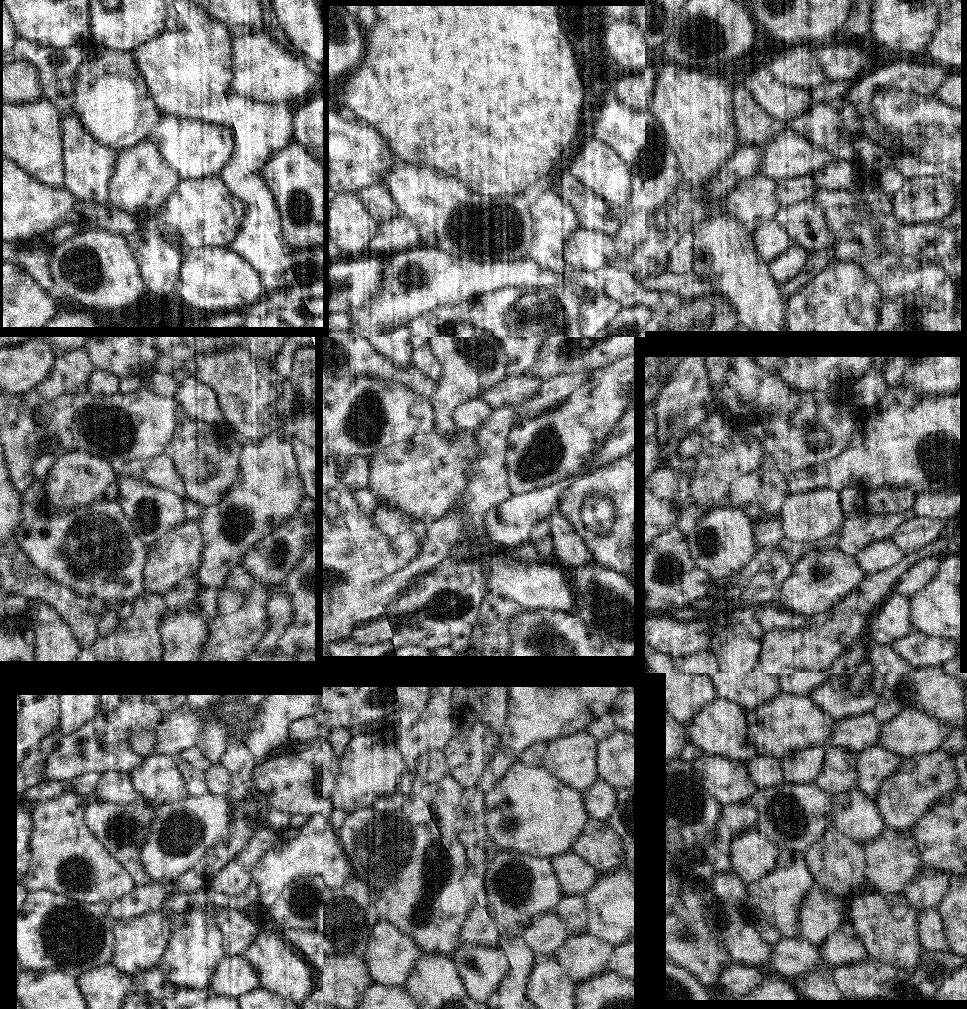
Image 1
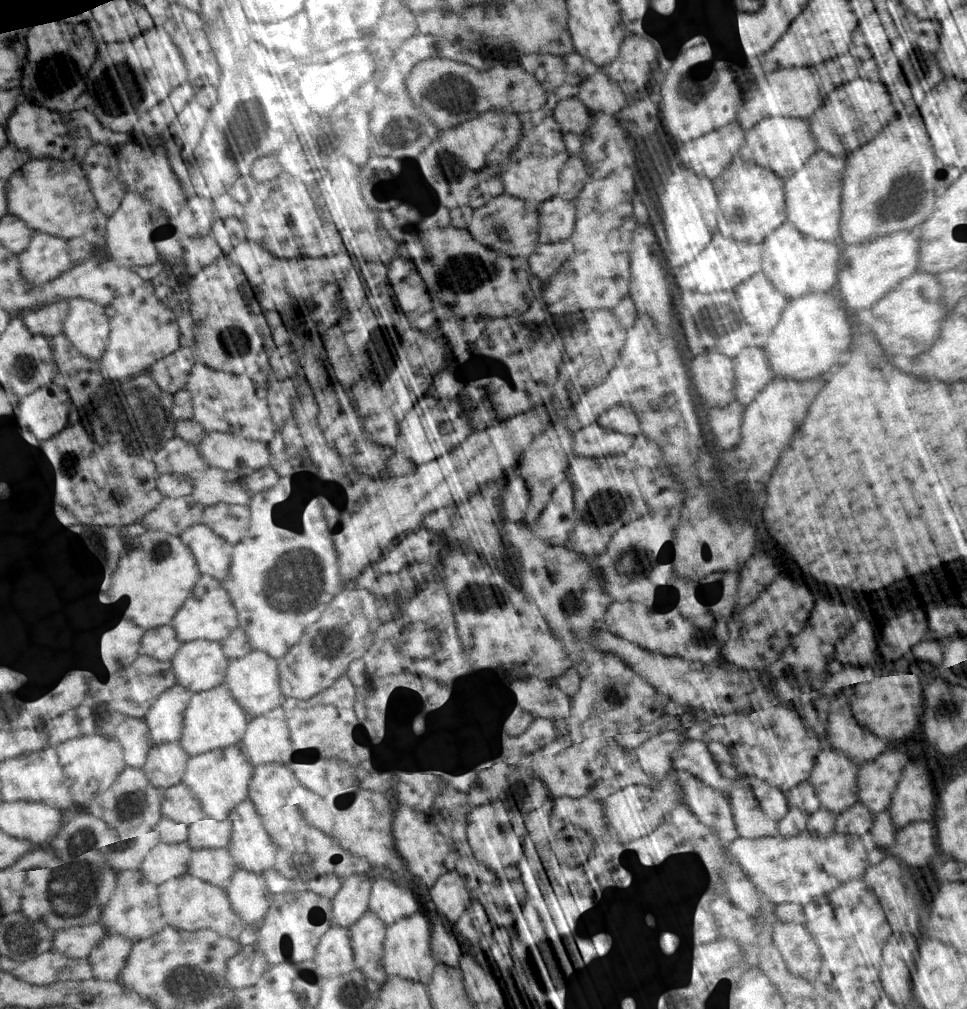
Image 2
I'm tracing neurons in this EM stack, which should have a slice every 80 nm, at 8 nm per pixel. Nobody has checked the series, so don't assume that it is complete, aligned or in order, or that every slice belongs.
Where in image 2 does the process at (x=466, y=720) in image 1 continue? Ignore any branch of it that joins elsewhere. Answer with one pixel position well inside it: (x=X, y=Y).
(x=173, y=515)

